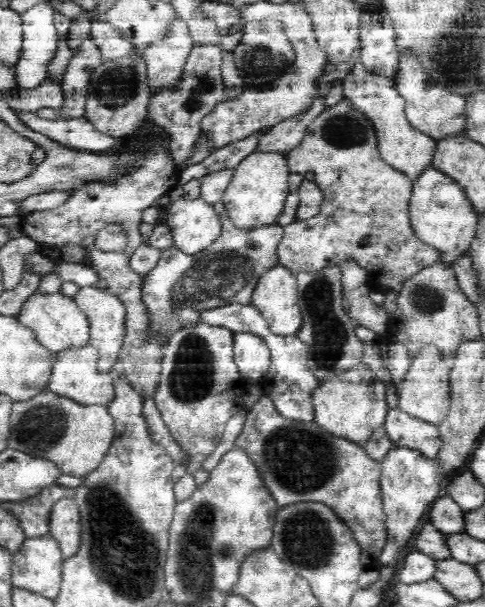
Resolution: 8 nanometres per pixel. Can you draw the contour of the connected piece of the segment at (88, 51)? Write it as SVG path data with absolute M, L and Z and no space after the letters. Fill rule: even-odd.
M93 39L84 40L70 59L62 78L63 104L60 119L84 116L92 72L102 63L102 53Z

